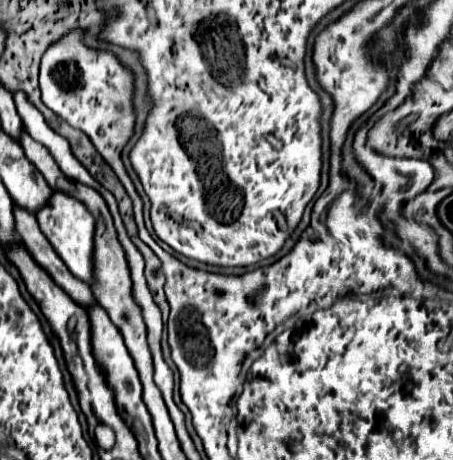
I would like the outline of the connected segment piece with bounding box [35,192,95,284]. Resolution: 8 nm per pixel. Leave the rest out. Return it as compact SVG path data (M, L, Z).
M53 192L51 202L47 202L47 206L43 210L39 210L39 214L35 214L39 228L43 230L45 238L51 242L51 246L55 248L55 252L61 256L61 260L67 264L67 268L83 282L91 282L91 274L93 274L93 230L95 230L95 220L91 214L87 214L87 208L61 192Z

